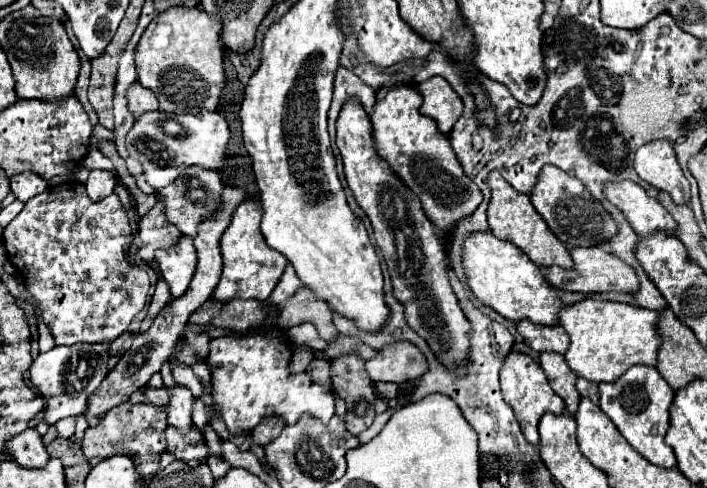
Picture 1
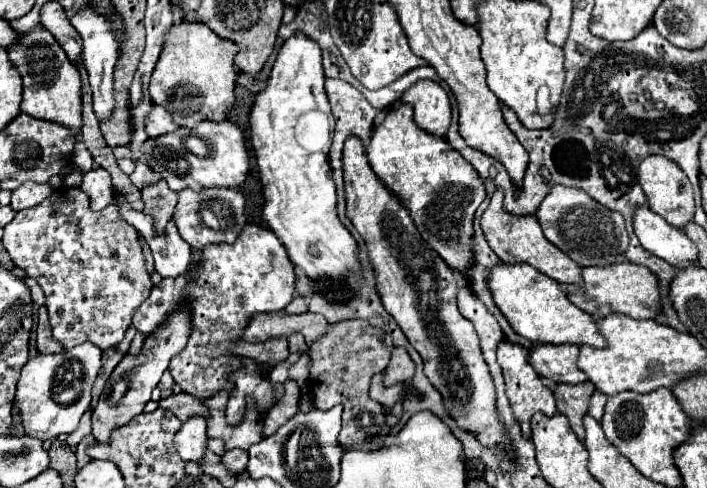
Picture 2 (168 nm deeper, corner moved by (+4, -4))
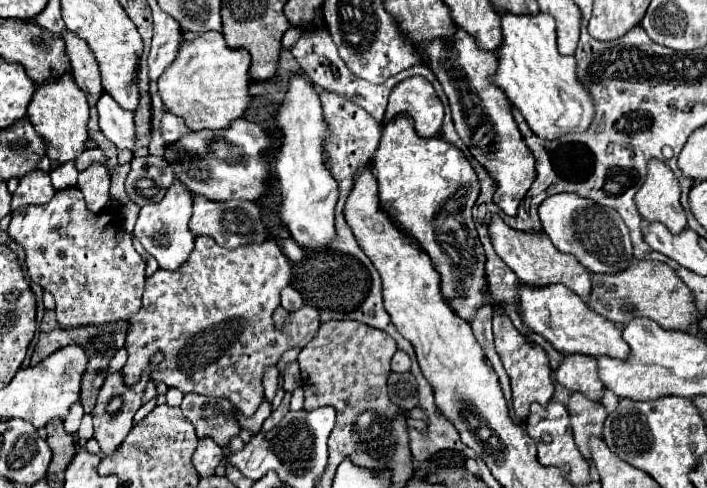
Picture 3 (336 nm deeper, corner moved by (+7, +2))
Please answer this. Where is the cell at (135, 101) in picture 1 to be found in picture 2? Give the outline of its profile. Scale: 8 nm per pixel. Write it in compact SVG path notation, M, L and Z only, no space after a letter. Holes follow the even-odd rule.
M151 105L151 111L145 117L147 135L149 137L157 137L161 133L171 133L175 129L177 129L177 125L171 121L169 111L165 111L165 107L161 107L161 105Z

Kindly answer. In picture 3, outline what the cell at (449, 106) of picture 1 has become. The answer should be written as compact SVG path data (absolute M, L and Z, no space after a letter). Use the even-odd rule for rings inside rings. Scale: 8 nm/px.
M410 77L398 83L392 93L384 113L384 123L392 121L396 115L410 115L416 123L416 133L420 137L438 137L444 117L444 107L436 97L434 87L422 77Z

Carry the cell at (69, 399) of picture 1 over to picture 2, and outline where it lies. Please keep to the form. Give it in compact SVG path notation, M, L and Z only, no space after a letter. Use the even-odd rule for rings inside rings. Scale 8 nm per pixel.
M89 341L57 355L37 355L29 359L21 371L15 393L15 403L23 415L25 433L45 441L55 439L59 433L75 431L79 419L91 405L91 387L99 369L101 349Z

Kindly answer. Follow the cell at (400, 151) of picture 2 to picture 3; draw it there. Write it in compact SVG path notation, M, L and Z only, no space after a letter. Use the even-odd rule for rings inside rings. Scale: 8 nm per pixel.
M398 115L384 125L372 167L378 179L382 209L428 253L442 279L442 297L460 319L470 323L476 311L490 303L490 293L484 289L486 255L470 217L480 193L472 165L458 147L440 137L418 137L414 121L408 115Z

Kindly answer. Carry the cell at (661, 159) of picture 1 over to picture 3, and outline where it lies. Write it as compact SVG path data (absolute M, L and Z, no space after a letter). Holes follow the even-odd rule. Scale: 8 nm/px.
M650 161L648 165L648 179L646 183L640 187L640 191L636 193L634 197L634 203L636 203L636 209L640 213L640 217L644 221L658 221L662 225L668 227L670 233L680 233L686 229L686 213L680 205L680 185L678 185L678 179L674 177L674 173L662 165L662 161Z

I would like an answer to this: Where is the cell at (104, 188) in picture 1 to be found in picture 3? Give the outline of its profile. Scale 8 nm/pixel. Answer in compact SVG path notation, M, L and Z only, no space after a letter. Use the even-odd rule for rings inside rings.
M94 163L78 177L78 189L84 193L86 205L92 213L100 213L106 207L110 199L108 187L110 187L110 175L104 165Z

